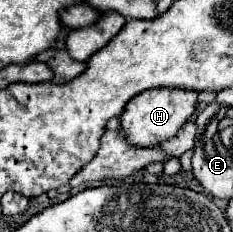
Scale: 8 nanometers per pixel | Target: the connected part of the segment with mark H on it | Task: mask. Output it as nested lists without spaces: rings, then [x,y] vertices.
[[[153,89],[153,93],[141,93],[129,101],[121,115],[121,133],[133,147],[159,147],[171,139],[183,123],[189,121],[197,105],[197,93],[177,93],[177,89]]]

